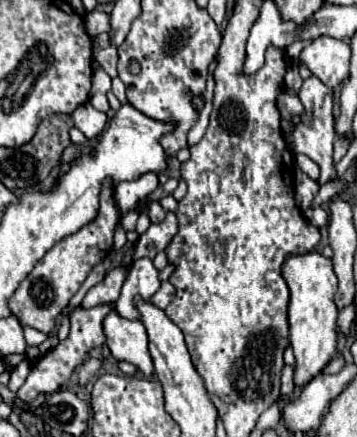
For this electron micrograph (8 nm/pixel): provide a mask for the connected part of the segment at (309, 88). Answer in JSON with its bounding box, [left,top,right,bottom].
[286,76,338,184]

